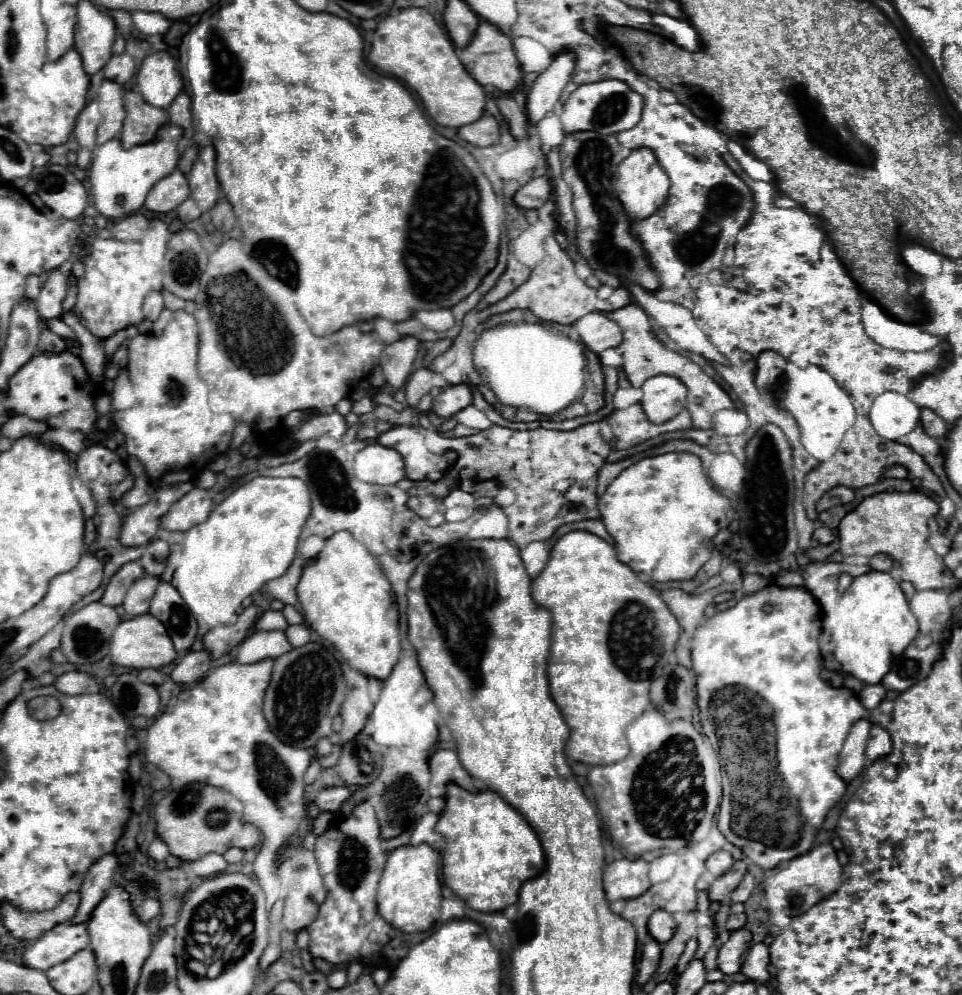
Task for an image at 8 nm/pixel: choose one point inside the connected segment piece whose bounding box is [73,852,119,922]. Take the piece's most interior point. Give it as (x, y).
(100, 876)

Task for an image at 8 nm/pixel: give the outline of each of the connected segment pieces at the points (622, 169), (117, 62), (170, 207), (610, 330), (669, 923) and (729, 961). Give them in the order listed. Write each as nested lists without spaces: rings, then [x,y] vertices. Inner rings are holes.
[[[637,148],[633,150],[612,174],[614,178],[613,190],[615,190],[617,198],[621,200],[623,208],[627,210],[627,214],[635,220],[639,218],[647,218],[653,212],[657,212],[665,200],[667,200],[667,192],[669,192],[669,178],[663,172],[663,168],[659,166],[659,162],[655,160],[655,154],[651,152],[651,148]]]
[[[119,54],[119,56],[111,56],[111,60],[105,64],[103,74],[107,80],[117,82],[117,84],[125,84],[133,74],[135,74],[135,62],[127,56],[127,54]]]
[[[175,170],[171,176],[165,176],[163,180],[159,180],[155,188],[151,188],[145,200],[145,208],[149,212],[167,214],[167,212],[173,212],[185,198],[189,198],[187,178],[179,170]]]
[[[589,312],[571,326],[577,330],[581,342],[595,354],[607,348],[615,348],[623,340],[621,328],[613,320],[609,320],[603,312]]]
[[[657,910],[651,914],[649,922],[647,922],[647,930],[649,934],[659,942],[659,944],[665,944],[667,940],[671,940],[673,932],[675,932],[675,922],[673,922],[673,916],[665,910]]]
[[[741,928],[741,930],[731,932],[731,938],[719,950],[717,968],[723,974],[737,974],[737,972],[741,972],[741,960],[743,960],[743,954],[747,952],[749,944],[751,944],[751,932],[749,930]]]

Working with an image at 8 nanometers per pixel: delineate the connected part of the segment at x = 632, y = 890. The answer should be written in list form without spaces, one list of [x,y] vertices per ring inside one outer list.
[[[621,858],[605,866],[603,872],[603,886],[605,896],[609,902],[619,898],[635,898],[643,894],[651,882],[647,878],[649,864],[643,858]]]

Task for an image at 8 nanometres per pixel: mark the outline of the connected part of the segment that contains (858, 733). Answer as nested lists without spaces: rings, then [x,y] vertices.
[[[857,720],[851,726],[851,732],[849,732],[845,744],[843,744],[843,750],[839,754],[837,772],[847,782],[853,780],[863,770],[863,766],[867,764],[865,746],[867,746],[869,730],[871,730],[871,722],[869,720]]]

